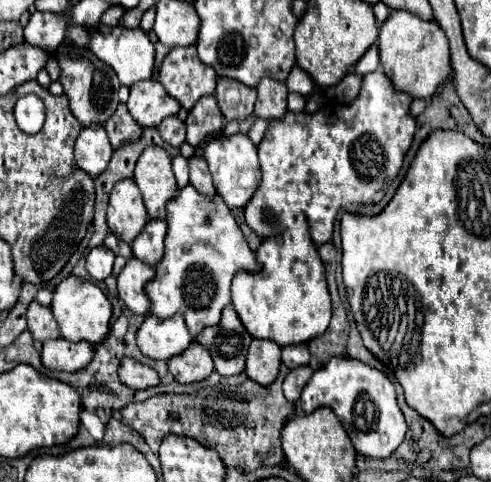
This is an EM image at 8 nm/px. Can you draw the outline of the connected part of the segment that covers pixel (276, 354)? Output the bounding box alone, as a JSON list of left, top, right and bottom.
[246,339,280,385]

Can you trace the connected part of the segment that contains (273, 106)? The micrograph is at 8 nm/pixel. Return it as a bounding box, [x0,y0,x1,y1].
[254,75,288,119]

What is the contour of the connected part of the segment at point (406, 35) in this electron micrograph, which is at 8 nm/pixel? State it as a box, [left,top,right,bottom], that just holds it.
[378,9,450,97]

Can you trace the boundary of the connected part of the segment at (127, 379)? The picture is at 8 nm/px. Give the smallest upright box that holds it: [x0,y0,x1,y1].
[118,357,160,389]

